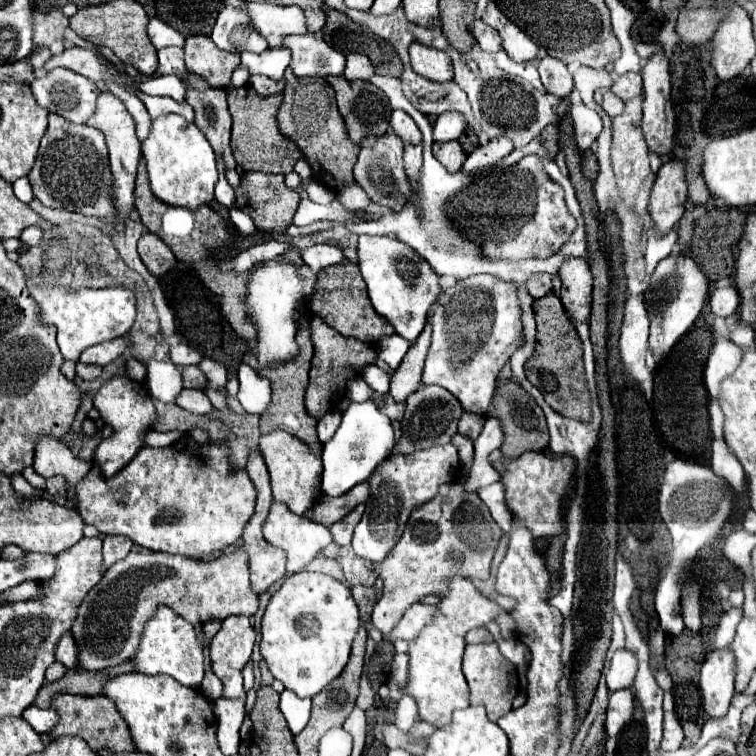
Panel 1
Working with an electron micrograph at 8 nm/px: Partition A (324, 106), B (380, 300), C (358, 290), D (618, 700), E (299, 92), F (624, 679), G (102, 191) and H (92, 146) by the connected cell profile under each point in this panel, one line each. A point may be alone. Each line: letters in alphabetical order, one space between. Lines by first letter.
A E
B
C
D
F
G H

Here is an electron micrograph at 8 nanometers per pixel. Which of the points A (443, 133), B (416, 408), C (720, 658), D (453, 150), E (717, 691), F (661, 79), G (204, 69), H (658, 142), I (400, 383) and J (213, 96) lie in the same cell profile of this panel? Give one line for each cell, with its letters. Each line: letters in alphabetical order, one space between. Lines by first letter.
A
B
C E
D
F H
G
I
J

